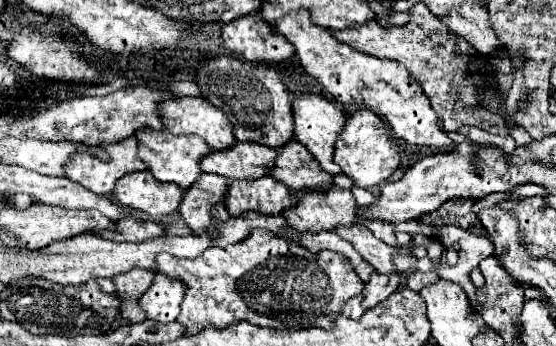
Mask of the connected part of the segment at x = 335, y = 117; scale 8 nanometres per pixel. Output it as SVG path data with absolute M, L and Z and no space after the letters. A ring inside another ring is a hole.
M296 93L292 97L292 113L294 113L294 127L296 127L296 139L314 155L314 159L320 163L320 167L332 175L340 173L340 167L334 163L334 143L338 139L338 133L344 127L344 113L330 103L324 95L318 93Z

